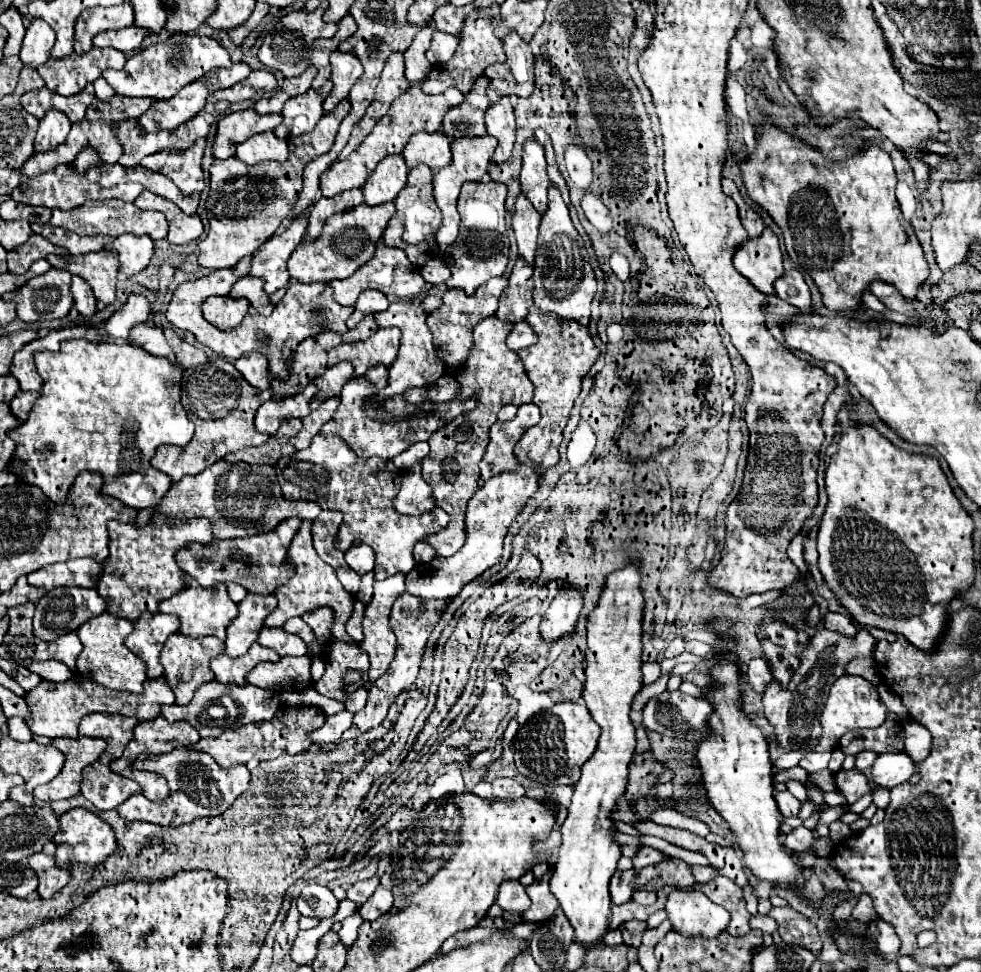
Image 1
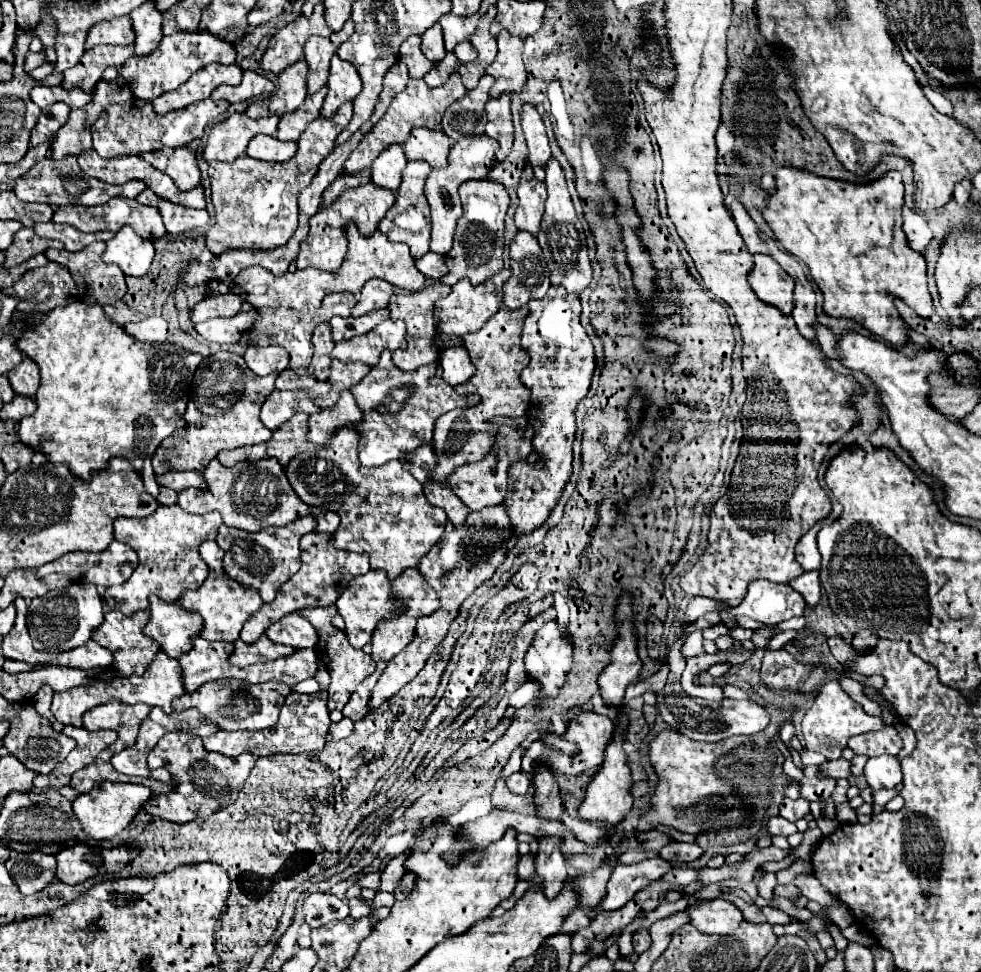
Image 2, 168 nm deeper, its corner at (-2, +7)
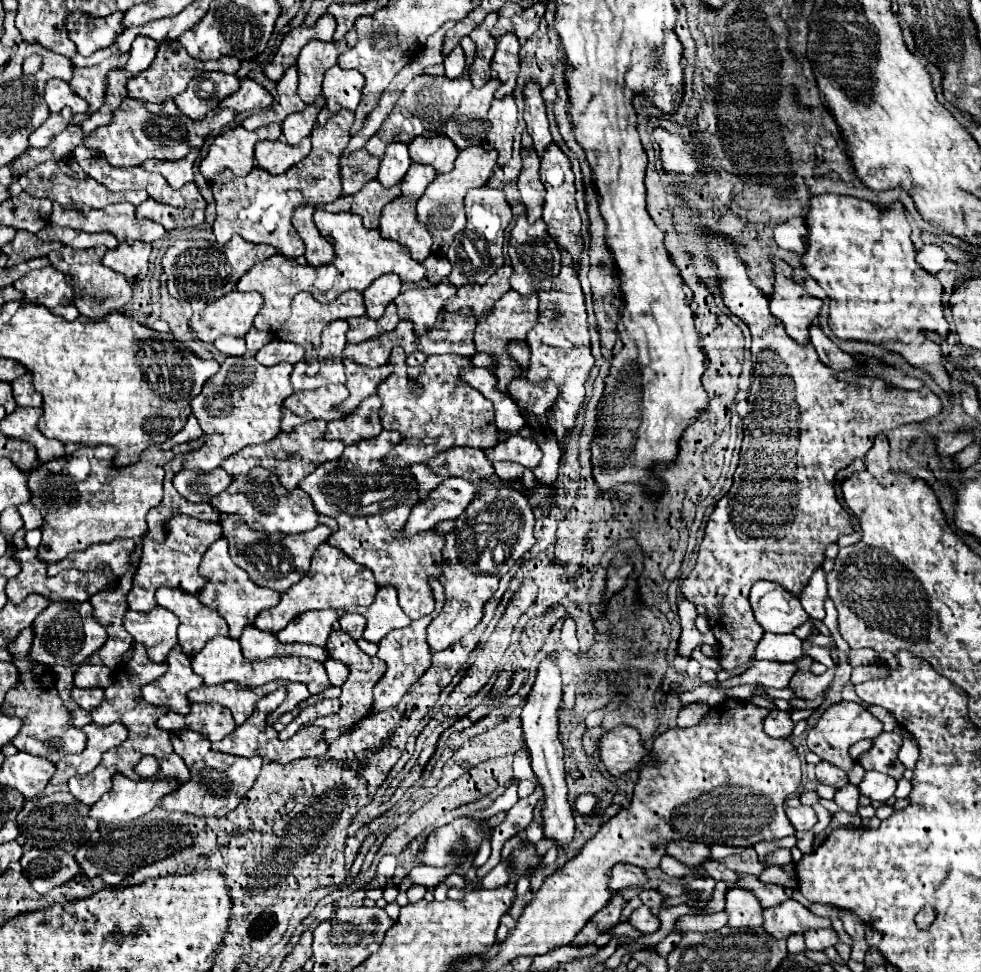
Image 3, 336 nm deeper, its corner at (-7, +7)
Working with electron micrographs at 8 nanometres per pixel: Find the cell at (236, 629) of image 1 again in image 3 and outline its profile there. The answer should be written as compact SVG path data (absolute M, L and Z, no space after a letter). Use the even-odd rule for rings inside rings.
M322 544L316 550L310 572L304 576L304 580L300 580L298 584L288 588L288 592L282 594L282 600L278 602L278 606L260 612L254 626L264 632L276 634L282 628L286 628L288 622L292 622L294 618L298 618L300 614L304 614L308 610L324 610L324 608L348 610L352 606L370 606L374 602L376 592L378 592L378 586L372 580L372 572L368 572L368 568L356 564L352 558L348 558L344 552L332 548L330 544Z

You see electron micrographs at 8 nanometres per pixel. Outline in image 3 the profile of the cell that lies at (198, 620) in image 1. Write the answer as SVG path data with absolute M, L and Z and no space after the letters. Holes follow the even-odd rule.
M224 538L214 542L212 548L208 548L208 552L204 554L204 560L200 564L200 574L208 578L208 584L200 590L198 598L208 608L214 608L216 612L220 612L220 616L228 622L232 638L240 638L240 632L242 632L242 628L246 624L254 624L256 616L262 610L272 608L272 606L276 606L280 602L280 592L254 584L248 578L248 574L232 562L229 554L229 545Z

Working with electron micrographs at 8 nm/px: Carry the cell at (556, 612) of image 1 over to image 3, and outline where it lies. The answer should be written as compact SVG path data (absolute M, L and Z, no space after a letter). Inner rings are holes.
M548 656L540 662L540 670L534 682L534 688L528 696L528 702L522 710L522 730L524 730L524 740L532 758L532 770L536 778L540 780L544 788L544 808L542 808L542 818L544 818L544 836L554 838L558 846L570 844L574 836L574 816L572 808L568 804L568 788L566 788L566 772L564 772L564 748L558 740L558 712L560 712L560 702L562 702L562 678L558 670L556 656Z

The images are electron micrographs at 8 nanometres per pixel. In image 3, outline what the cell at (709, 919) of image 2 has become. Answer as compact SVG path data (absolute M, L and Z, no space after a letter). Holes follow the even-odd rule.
M734 888L726 894L726 914L730 916L728 926L732 928L756 928L764 924L760 900L746 888Z

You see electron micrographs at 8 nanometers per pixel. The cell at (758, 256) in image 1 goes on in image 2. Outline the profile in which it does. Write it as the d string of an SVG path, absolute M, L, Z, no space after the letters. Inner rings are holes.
M753 254L753 260L755 264L749 272L749 284L759 296L759 300L775 304L783 310L783 314L791 314L795 306L793 278L769 254Z

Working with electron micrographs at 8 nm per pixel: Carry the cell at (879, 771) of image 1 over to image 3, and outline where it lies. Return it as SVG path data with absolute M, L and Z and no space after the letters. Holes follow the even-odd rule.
M866 772L864 780L858 786L862 796L868 796L870 800L886 802L890 796L894 796L896 790L896 780L892 780L888 774L882 772Z

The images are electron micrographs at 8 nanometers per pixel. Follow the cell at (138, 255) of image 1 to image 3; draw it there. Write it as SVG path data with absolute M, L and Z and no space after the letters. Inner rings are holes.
M146 242L120 244L116 250L108 250L102 258L102 264L124 274L130 284L144 280L148 274L148 256L152 246Z

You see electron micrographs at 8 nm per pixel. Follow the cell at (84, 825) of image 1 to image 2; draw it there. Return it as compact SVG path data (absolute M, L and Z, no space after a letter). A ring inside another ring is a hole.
M105 782L101 788L95 788L87 794L79 794L73 802L73 812L83 828L83 832L95 840L111 840L113 836L121 834L129 822L135 818L139 808L149 800L151 790L139 784L111 784Z

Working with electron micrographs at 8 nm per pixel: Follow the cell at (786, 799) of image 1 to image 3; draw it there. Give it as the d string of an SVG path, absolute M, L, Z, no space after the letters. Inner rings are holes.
M798 806L798 808L786 808L788 820L796 830L812 830L812 826L818 822L812 806Z

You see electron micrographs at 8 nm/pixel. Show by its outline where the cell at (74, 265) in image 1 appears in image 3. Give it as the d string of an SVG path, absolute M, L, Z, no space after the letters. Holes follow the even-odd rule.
M64 246L58 252L50 252L48 260L50 264L60 270L68 272L72 276L72 288L74 288L74 304L78 312L86 318L102 318L108 316L110 312L122 308L130 298L132 298L132 288L120 276L118 272L112 272L110 268L104 268L102 256L106 254L106 248L92 248L92 250L74 250Z

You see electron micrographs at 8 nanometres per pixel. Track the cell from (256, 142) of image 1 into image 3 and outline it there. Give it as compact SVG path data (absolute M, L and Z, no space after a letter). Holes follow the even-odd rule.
M304 138L296 146L290 146L282 140L262 140L256 144L254 166L270 174L284 174L296 162L306 158L308 152L310 152L310 138Z

